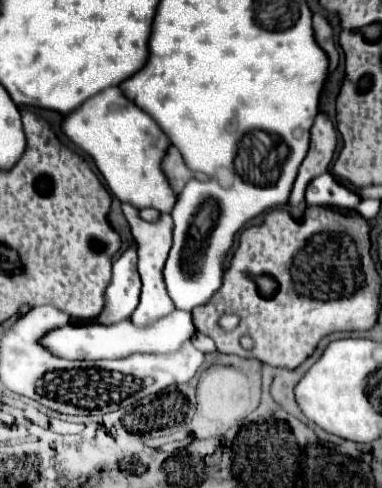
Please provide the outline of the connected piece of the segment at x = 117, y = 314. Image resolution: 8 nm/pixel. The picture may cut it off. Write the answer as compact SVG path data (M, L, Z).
M136 245L128 247L112 265L112 283L106 289L106 307L98 315L98 323L110 325L134 313L140 299L140 275L136 271Z

